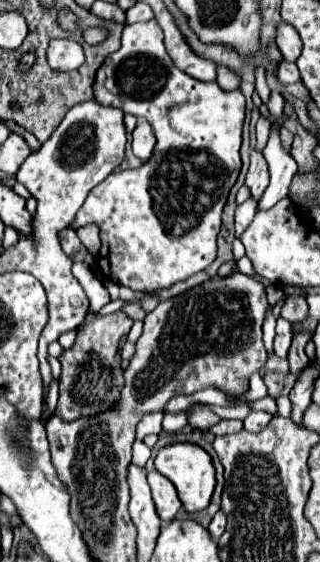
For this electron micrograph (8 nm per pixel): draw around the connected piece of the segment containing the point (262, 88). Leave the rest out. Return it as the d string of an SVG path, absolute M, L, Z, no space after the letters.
M261 67L255 69L255 77L257 77L257 93L259 93L261 101L267 103L267 101L269 101L269 93L271 93L271 89L269 89L269 85L267 85L267 79L265 79L265 73L263 73Z

